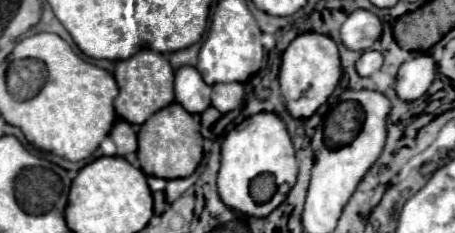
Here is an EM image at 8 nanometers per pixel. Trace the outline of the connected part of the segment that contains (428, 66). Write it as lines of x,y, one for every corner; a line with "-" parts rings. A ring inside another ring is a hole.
418,53
410,61
404,61
398,71
396,93
404,101
414,101
422,97
432,85
438,73
436,59
430,53

